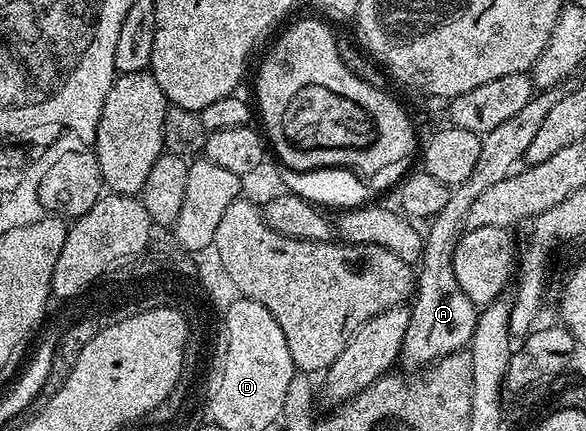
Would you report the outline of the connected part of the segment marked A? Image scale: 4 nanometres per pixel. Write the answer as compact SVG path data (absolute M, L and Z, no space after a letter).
M560 87L533 92L530 103L526 103L522 111L517 111L511 119L505 119L499 127L494 127L494 131L483 134L480 139L478 164L474 171L470 171L470 179L455 186L446 207L442 207L442 211L438 211L438 215L427 222L428 231L426 229L423 234L423 258L418 265L418 276L414 281L415 297L410 305L410 327L406 327L406 335L400 348L403 364L424 367L471 346L476 330L478 306L472 302L470 295L466 295L466 291L462 291L462 287L458 287L455 267L456 245L465 232L470 206L474 199L478 199L478 195L482 195L482 191L509 177L524 161L530 143L534 143L534 135L538 135L546 115L564 94L565 90Z

